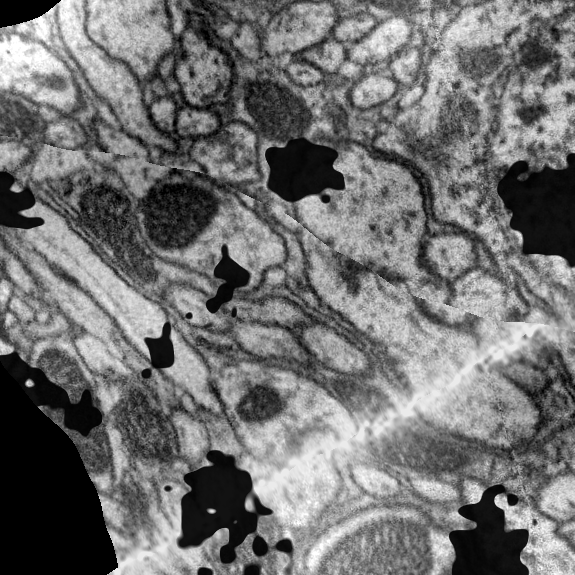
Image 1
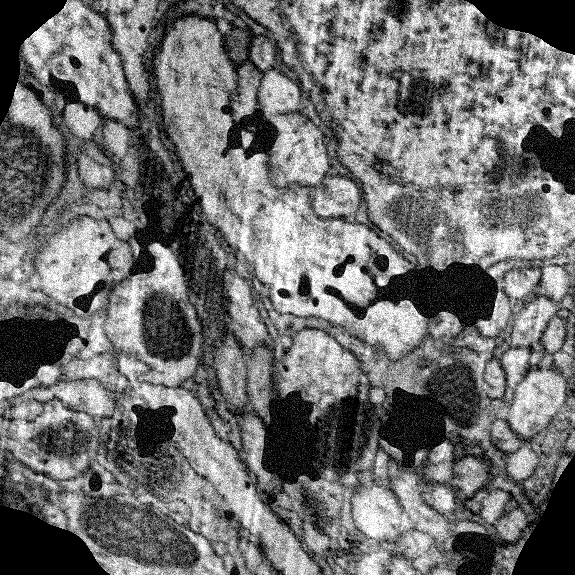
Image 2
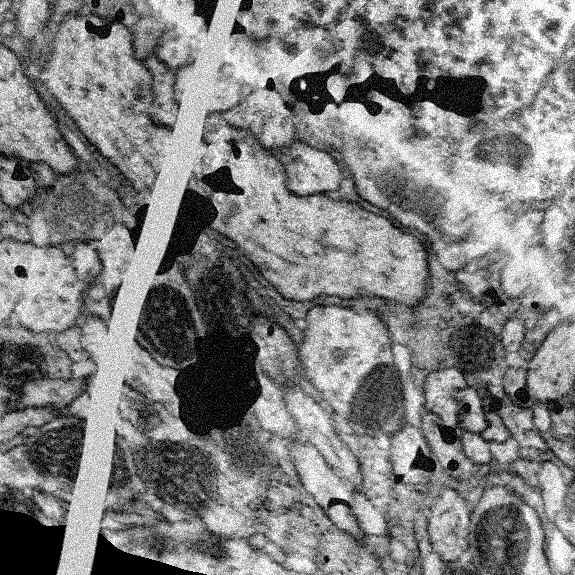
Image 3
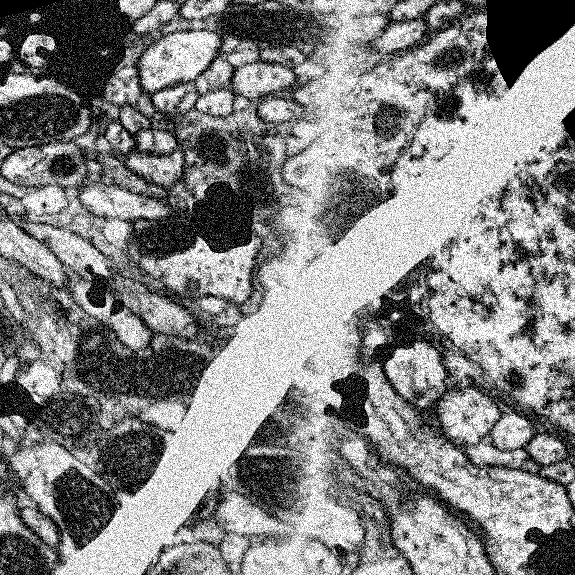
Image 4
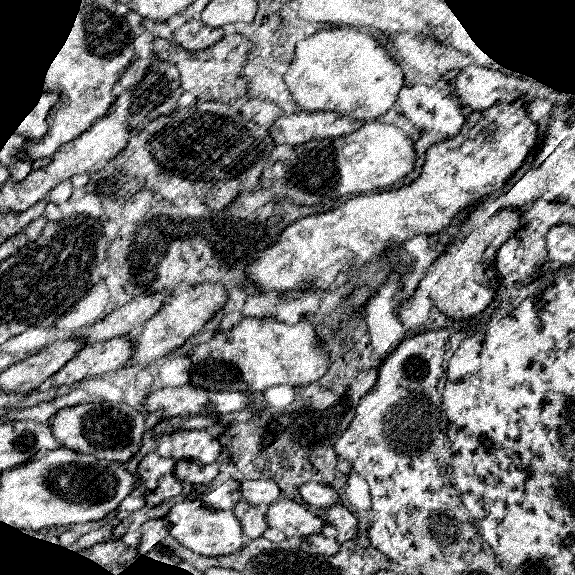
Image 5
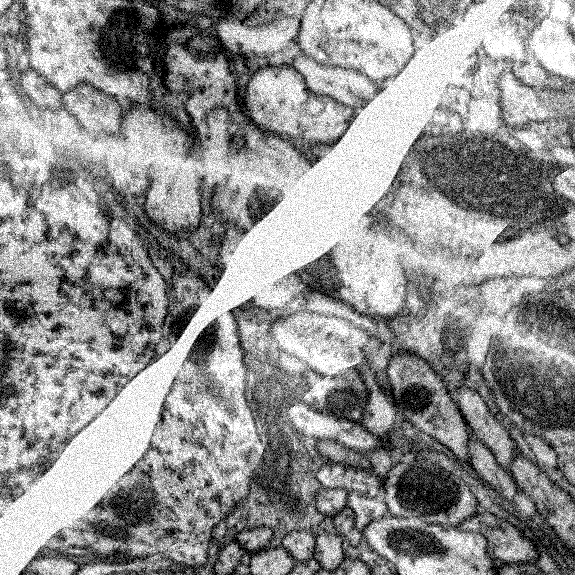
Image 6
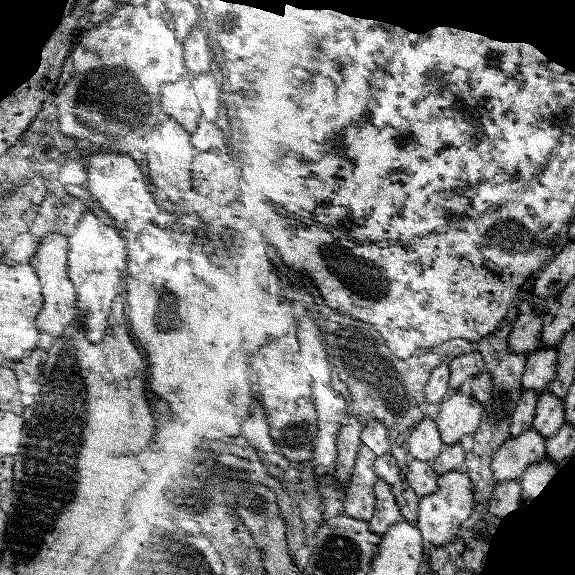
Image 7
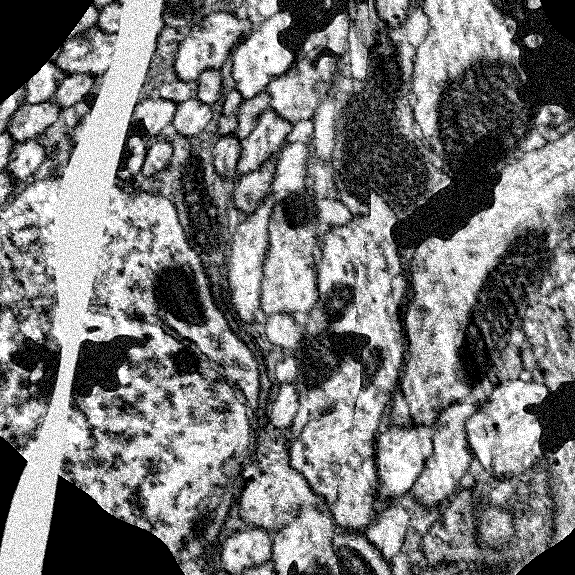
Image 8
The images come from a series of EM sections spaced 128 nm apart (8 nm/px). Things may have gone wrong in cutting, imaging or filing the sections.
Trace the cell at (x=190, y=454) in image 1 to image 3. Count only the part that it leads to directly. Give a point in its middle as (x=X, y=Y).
(x=16, y=421)

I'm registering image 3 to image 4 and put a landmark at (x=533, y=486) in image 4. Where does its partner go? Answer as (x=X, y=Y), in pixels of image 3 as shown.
(x=125, y=51)

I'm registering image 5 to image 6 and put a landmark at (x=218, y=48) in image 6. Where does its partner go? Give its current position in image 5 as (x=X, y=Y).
(x=475, y=130)

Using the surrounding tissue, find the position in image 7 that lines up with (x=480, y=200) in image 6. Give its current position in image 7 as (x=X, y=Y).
(x=83, y=453)

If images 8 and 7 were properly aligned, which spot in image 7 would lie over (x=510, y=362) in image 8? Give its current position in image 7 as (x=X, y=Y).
(x=30, y=366)

